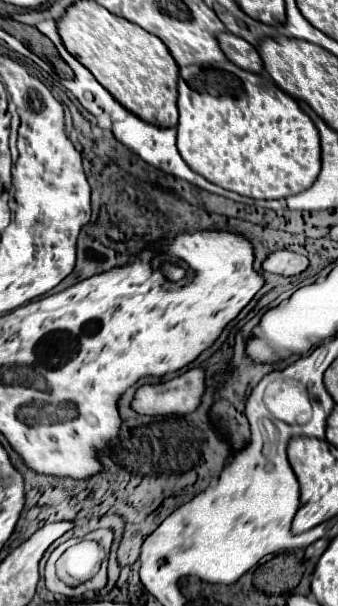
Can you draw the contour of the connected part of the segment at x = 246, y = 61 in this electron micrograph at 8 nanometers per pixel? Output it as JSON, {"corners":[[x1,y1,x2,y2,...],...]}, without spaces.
{"corners":[[218,33,218,45,222,49,222,53,228,57,228,61,232,61,234,65,252,71,252,73,262,73,262,59,258,55,258,51,244,39,232,35,232,33]]}

